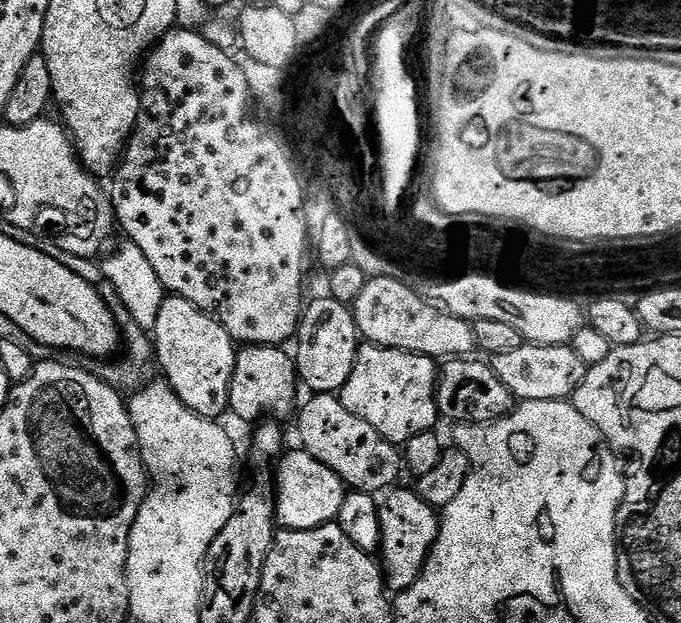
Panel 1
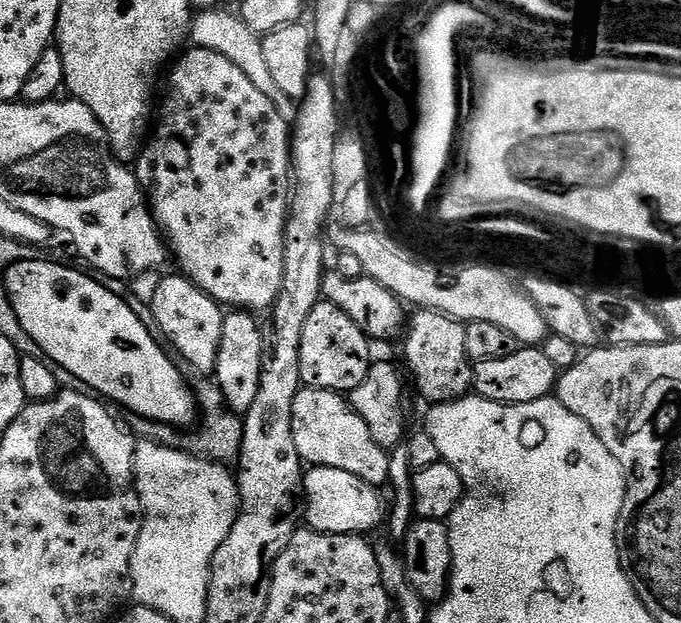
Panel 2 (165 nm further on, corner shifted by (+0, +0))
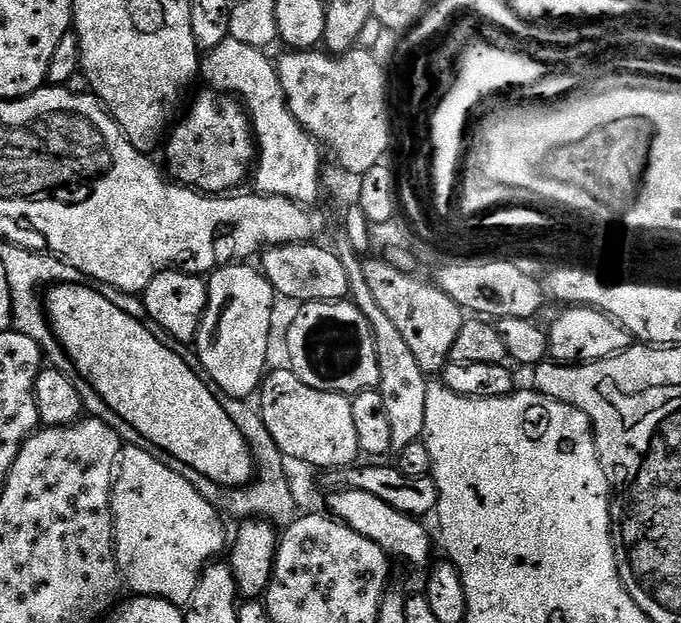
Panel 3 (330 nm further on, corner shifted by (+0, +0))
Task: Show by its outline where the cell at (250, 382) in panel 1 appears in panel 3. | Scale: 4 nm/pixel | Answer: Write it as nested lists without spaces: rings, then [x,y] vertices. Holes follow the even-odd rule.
[[[248,262],[226,264],[217,267],[207,277],[208,301],[204,315],[200,317],[200,329],[197,330],[194,341],[195,359],[204,367],[212,383],[217,384],[230,398],[240,400],[255,397],[264,382],[266,369],[269,367],[268,343],[272,340],[272,307],[278,303],[272,283],[259,267],[251,268],[252,266]]]

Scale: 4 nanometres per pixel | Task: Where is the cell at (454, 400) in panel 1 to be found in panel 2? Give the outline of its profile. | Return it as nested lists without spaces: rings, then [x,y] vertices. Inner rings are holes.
[[[422,308],[411,313],[410,323],[403,333],[404,360],[412,371],[416,392],[429,405],[449,404],[472,392],[473,361],[466,354],[466,327],[440,312]]]

